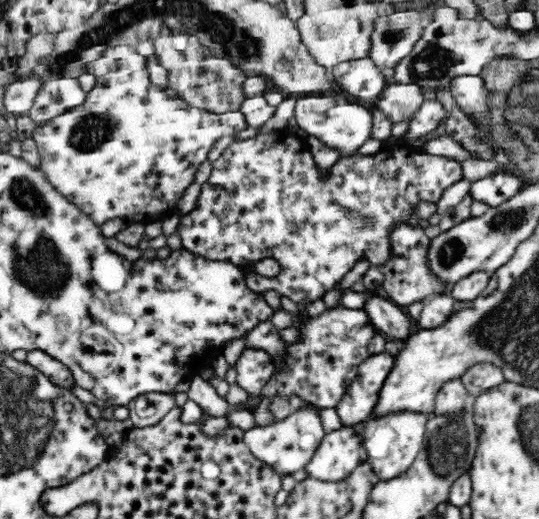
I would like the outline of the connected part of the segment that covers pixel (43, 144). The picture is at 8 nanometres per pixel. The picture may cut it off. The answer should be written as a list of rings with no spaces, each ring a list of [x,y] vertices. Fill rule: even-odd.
[[[130,45],[113,46],[111,49],[104,51],[99,60],[94,61],[94,88],[87,93],[86,100],[80,106],[64,111],[62,114],[54,115],[54,118],[38,124],[31,136],[41,158],[40,169],[44,173],[45,179],[56,189],[56,192],[62,194],[72,204],[79,206],[80,210],[98,226],[101,226],[108,219],[116,218],[116,216],[124,216],[128,222],[147,225],[151,221],[160,220],[164,214],[169,214],[170,209],[176,208],[174,204],[182,196],[184,189],[194,181],[194,173],[199,164],[207,159],[208,151],[214,140],[220,138],[223,134],[238,133],[248,125],[245,116],[239,110],[216,114],[188,106],[187,102],[183,102],[179,98],[170,99],[163,90],[158,89],[158,86],[150,80],[148,69],[146,69],[146,60],[146,56],[138,53],[136,48]]]

